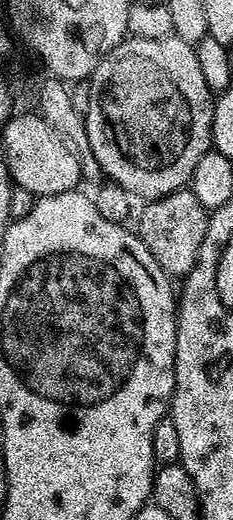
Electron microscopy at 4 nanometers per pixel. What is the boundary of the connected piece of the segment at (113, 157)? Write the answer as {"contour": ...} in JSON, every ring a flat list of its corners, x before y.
{"contour":[[168,36,162,40,138,40,136,38,126,38,115,50,111,50,99,62,99,66,88,77,87,87,90,92,90,105,84,116,87,138,91,142,91,150,99,162,102,173,112,183,129,191,130,197,142,196,142,201,158,200,160,196,166,196,172,192,177,192,180,188,186,187,193,177,195,166,199,163,199,158,203,158,205,152,210,151,213,143,213,106,214,97,209,91,207,82,203,82,203,73,199,70,199,58,196,47,187,42,183,42,178,36]]}

